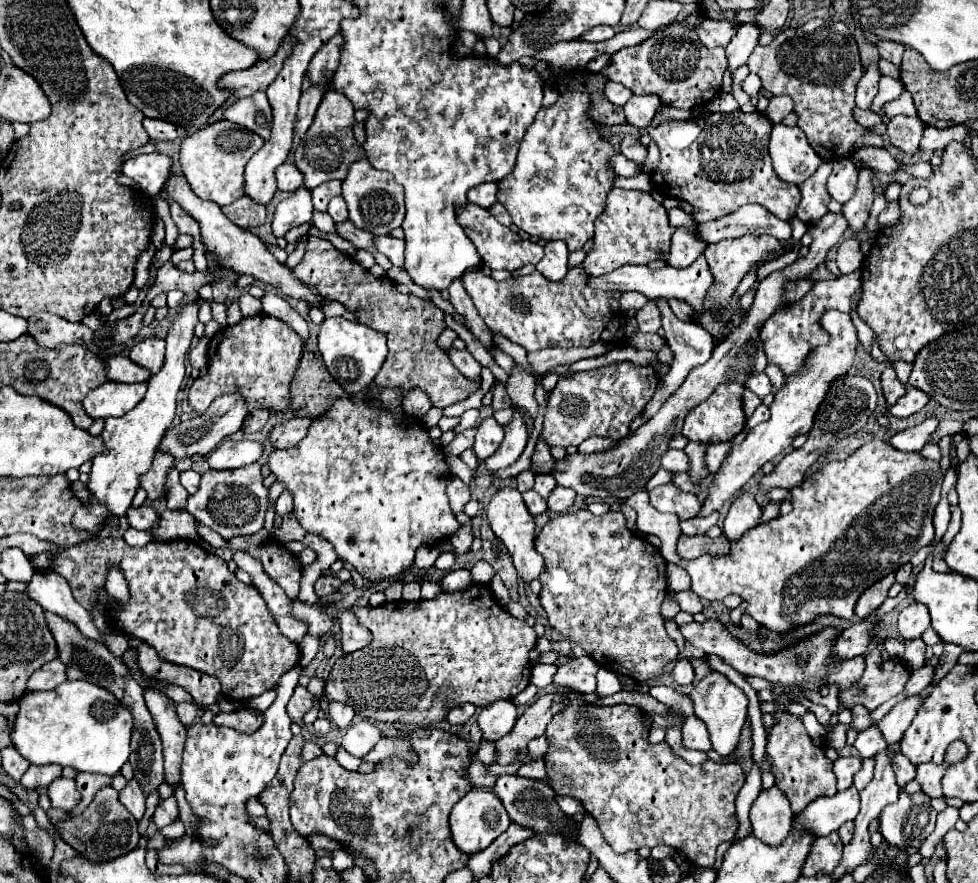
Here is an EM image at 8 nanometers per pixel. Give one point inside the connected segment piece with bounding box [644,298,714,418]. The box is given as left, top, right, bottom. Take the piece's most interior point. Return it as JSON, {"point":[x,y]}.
{"point":[691,345]}

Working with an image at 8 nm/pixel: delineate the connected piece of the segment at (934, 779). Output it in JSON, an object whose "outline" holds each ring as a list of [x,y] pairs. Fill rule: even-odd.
{"outline":[[[918,764],[916,766],[916,782],[922,786],[922,790],[930,798],[942,796],[942,788],[940,788],[942,776],[944,776],[944,766],[936,766],[936,764]]]}

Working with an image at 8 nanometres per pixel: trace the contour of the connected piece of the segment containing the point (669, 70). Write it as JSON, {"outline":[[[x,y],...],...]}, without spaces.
{"outline":[[[674,24],[656,32],[652,38],[644,40],[638,46],[622,48],[612,54],[610,62],[600,70],[602,76],[608,76],[612,82],[620,82],[630,88],[634,94],[658,94],[664,104],[674,108],[692,110],[704,106],[722,86],[722,76],[726,72],[726,54],[724,48],[708,50],[700,44],[696,34],[684,26]]]}

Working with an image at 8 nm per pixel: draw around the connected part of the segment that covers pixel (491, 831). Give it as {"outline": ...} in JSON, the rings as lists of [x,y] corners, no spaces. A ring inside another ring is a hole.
{"outline":[[[472,788],[462,800],[458,800],[458,804],[450,812],[452,840],[466,854],[474,854],[474,852],[488,848],[508,826],[510,826],[510,818],[506,814],[504,806],[496,798],[496,794],[490,790]]]}

